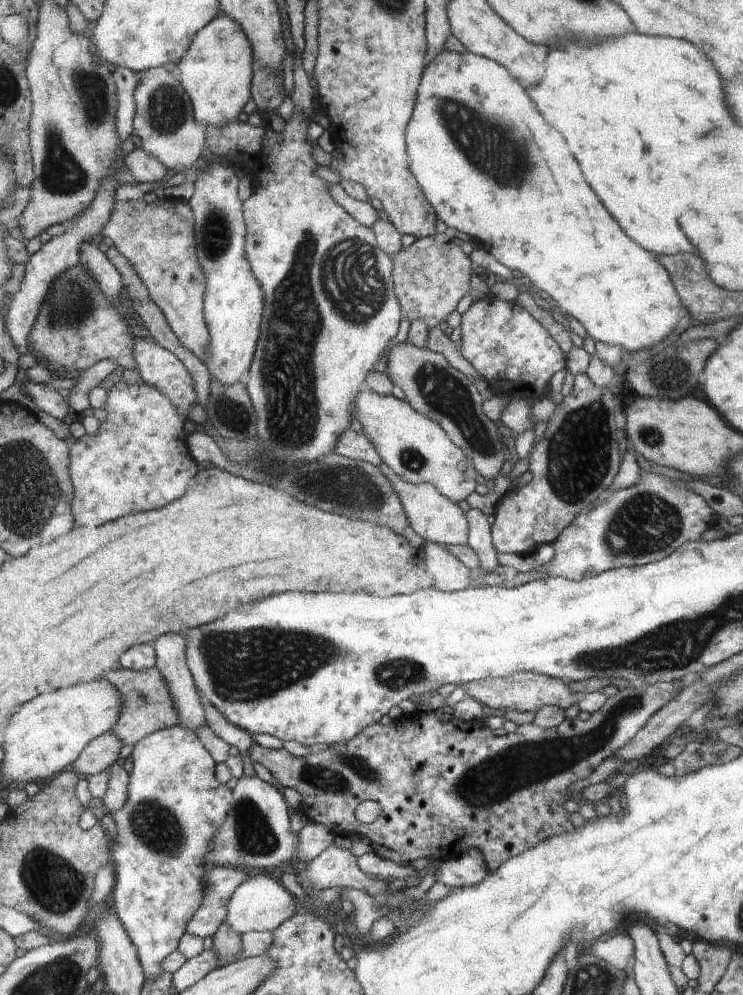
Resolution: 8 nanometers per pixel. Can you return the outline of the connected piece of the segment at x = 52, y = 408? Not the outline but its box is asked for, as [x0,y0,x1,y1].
[26,382,74,420]

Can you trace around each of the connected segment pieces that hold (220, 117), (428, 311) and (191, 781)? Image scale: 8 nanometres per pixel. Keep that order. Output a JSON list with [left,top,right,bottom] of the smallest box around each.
[[178,12,254,128],[395,233,473,328],[112,724,234,978]]

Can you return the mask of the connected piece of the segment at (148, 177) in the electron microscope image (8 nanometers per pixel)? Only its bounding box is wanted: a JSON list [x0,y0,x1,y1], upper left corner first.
[127,148,169,184]

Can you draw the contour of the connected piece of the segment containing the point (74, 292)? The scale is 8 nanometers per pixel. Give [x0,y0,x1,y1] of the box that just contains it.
[31,263,138,370]

